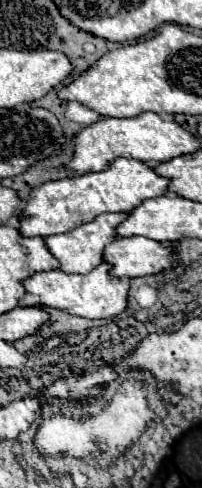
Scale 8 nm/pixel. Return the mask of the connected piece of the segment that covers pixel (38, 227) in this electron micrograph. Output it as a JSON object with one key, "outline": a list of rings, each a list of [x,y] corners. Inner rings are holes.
{"outline":[[[114,159],[104,171],[48,181],[34,187],[28,195],[24,211],[18,215],[20,235],[24,237],[48,237],[66,233],[86,221],[92,221],[100,213],[128,213],[144,199],[164,195],[168,179],[156,175],[146,163],[136,159]]]}

